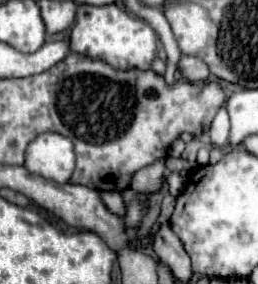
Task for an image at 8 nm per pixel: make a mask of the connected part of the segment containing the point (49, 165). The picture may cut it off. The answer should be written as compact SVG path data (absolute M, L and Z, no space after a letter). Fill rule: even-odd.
M43 133L29 143L25 167L45 179L67 183L75 165L73 143L59 133Z

